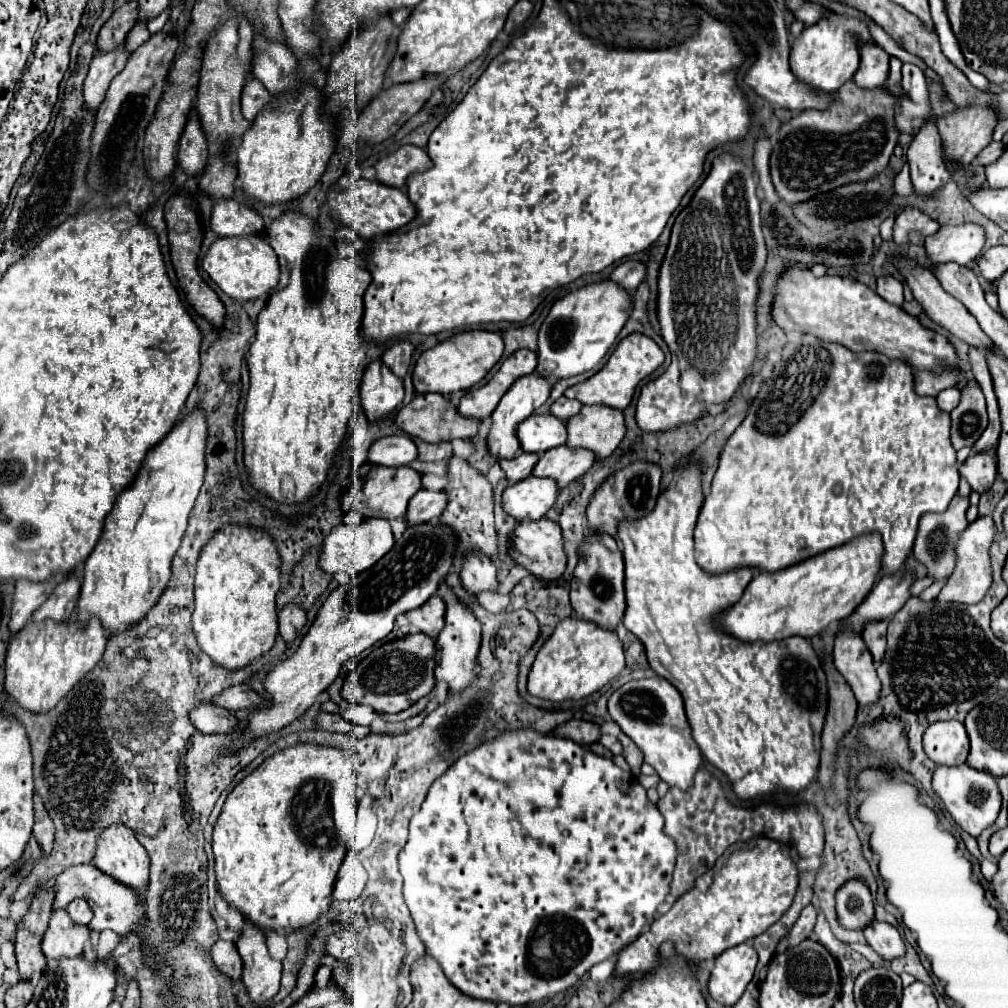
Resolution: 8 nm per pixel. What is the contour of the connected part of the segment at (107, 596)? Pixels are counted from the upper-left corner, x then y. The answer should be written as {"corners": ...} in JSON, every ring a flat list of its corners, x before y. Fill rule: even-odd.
{"corners":[[194,410,182,418,172,432,148,452,140,474,130,484,130,490,122,492,106,518,104,532,84,562,84,580,78,598,78,622,84,626,92,616,102,622,108,638,112,634,122,634,146,618,150,608,164,594,172,578,172,558,180,548,182,536,186,532,186,520,200,492,204,478,204,444,206,444,206,420,200,410]]}

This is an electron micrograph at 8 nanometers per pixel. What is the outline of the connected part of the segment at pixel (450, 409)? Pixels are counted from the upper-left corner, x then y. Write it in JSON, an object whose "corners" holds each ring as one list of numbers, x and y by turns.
{"corners":[[416,394,416,398,396,414,396,426,410,436,422,438,426,442,450,442,454,438,474,438,478,434,480,420,462,416,458,408,442,394]]}

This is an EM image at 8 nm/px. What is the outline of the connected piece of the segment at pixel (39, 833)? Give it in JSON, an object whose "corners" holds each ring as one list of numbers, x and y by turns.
{"corners":[[34,796,34,812,36,812,36,822,34,822,34,838,40,844,42,852,48,856,52,852,52,844,54,844,54,824,50,820,50,816,46,814,42,800,38,796]]}

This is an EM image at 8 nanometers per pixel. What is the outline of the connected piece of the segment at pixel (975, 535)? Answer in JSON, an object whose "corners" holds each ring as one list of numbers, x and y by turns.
{"corners":[[980,516,976,522,968,524,962,542,958,542,958,566,936,602,958,602,958,604,978,604,992,586,992,568,990,568,990,546,996,536,996,526,992,516]]}

